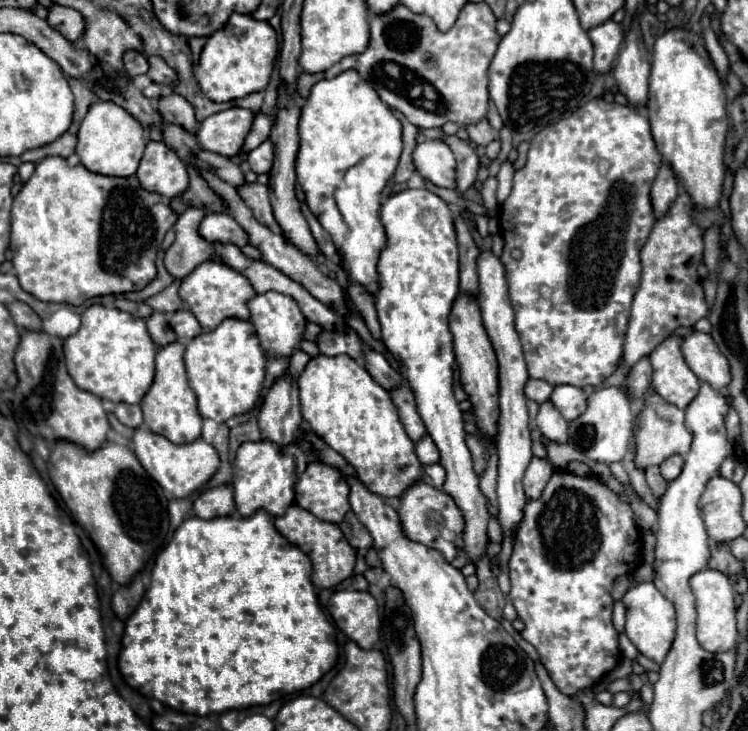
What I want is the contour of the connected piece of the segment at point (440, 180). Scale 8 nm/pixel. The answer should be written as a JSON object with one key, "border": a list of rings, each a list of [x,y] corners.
{"border":[[[442,139],[418,143],[414,147],[412,161],[420,177],[424,177],[426,181],[438,187],[448,187],[448,189],[454,187],[456,161],[454,161],[454,153]]]}

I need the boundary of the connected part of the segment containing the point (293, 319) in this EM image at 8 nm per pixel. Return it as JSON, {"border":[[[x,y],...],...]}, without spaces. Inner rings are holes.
{"border":[[[266,291],[260,295],[254,295],[248,301],[248,309],[250,309],[250,321],[256,327],[256,335],[260,339],[262,349],[266,351],[268,357],[280,359],[280,357],[292,357],[302,341],[302,333],[306,329],[306,317],[300,311],[298,303],[284,293],[278,291]]]}

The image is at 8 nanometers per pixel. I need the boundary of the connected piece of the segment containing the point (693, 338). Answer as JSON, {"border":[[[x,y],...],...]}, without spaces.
{"border":[[[692,331],[686,335],[682,339],[682,355],[700,381],[710,383],[718,391],[730,383],[728,361],[708,333]]]}

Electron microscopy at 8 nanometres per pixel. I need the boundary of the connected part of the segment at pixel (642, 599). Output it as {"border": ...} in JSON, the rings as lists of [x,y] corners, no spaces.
{"border":[[[640,583],[634,589],[628,589],[622,597],[626,605],[626,635],[636,645],[636,649],[658,665],[664,663],[668,655],[668,647],[672,647],[672,639],[676,635],[676,615],[672,603],[654,587],[654,583]]]}

